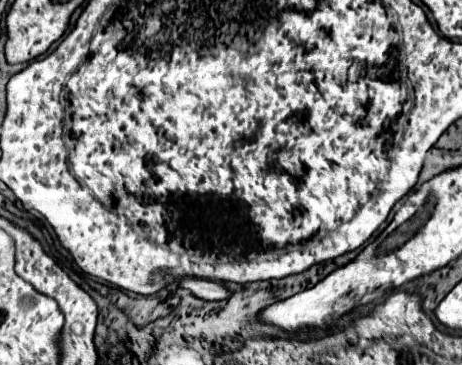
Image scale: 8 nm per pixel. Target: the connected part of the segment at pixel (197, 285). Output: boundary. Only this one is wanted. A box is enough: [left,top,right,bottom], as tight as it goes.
[180,279,230,301]

